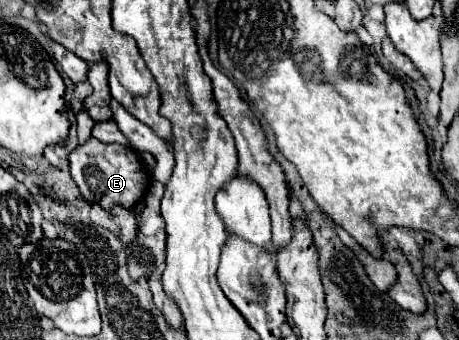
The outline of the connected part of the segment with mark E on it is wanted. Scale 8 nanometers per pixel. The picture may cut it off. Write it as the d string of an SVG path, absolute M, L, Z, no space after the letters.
M91 137L87 143L71 151L69 169L83 199L101 205L105 211L113 209L115 205L133 209L147 195L153 183L149 169L141 163L133 147L117 145L117 143L101 143L95 137Z

